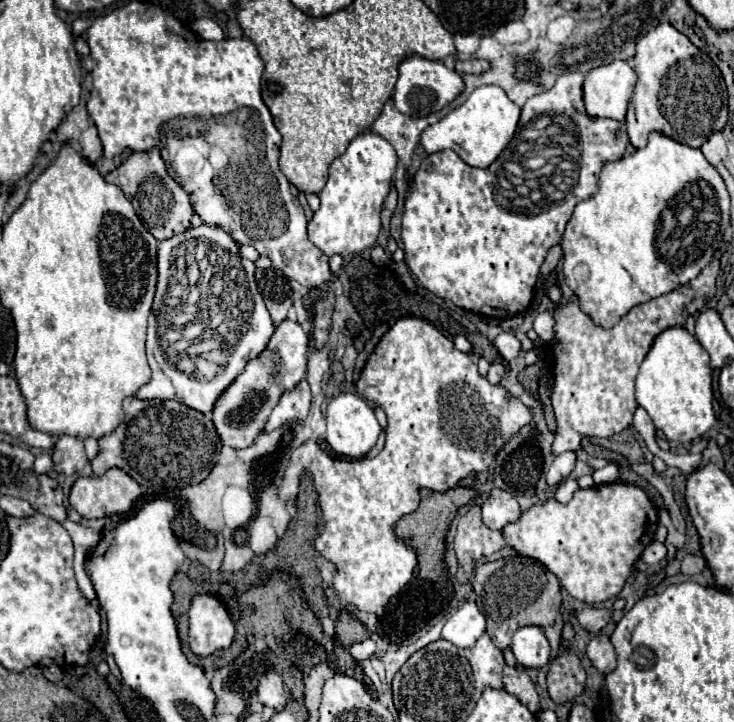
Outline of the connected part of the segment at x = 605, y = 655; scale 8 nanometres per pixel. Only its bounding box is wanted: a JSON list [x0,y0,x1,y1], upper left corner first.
[586,633,616,675]

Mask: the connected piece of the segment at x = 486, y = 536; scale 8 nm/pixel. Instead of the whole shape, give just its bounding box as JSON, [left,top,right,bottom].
[454,505,504,575]

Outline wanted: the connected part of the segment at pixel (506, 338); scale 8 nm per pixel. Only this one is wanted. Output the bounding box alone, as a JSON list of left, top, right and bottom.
[494,333,522,361]

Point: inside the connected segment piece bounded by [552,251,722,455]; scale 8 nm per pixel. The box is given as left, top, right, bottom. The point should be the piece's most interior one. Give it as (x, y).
(593, 393)

